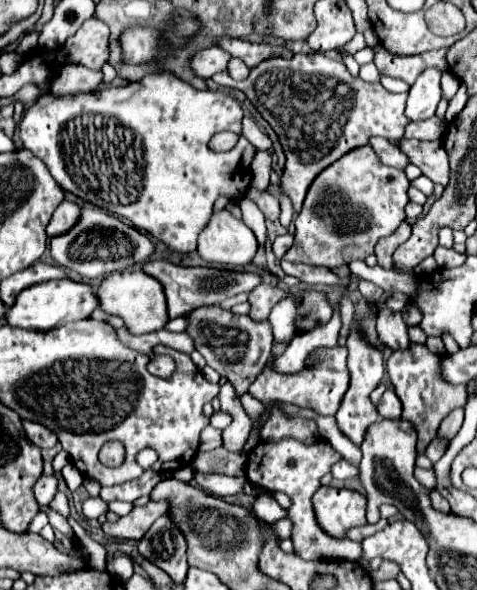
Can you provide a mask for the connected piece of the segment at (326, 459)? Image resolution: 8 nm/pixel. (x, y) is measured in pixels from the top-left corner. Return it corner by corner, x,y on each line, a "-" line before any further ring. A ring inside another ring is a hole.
286,437
282,441
260,441
250,453
248,453
248,465
246,465
246,479
264,491
282,491
292,497
292,521
294,521
294,553
302,559
338,558
358,561
362,556
361,543
345,539
330,537
316,521
316,513
312,509
312,495
320,487
320,479
324,473
330,473
332,465
342,459
338,451
326,441
318,439
314,441
316,447
308,447
302,441
294,441
292,437
-
294,461
294,467
288,463

